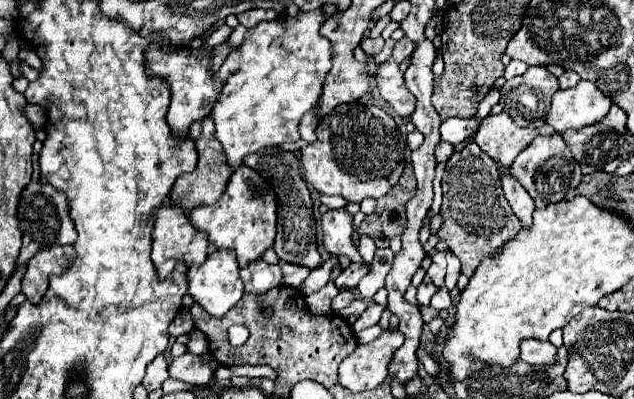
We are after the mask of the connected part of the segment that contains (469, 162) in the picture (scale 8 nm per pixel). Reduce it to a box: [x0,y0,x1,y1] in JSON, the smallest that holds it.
[437,141,521,277]

